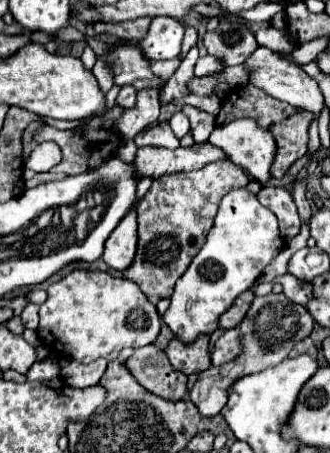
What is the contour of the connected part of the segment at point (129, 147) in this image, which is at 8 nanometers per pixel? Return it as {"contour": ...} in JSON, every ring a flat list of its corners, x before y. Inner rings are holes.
{"contour":[[127,140,121,148,119,148,119,158,123,160,123,162,131,162,133,158,135,158,135,152,137,152,137,144,133,142,133,140]]}

